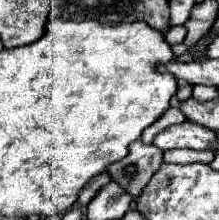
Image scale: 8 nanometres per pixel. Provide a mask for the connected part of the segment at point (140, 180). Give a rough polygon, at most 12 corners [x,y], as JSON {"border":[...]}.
{"border":[[137,139],[107,173],[129,195],[151,181],[163,151]]}

